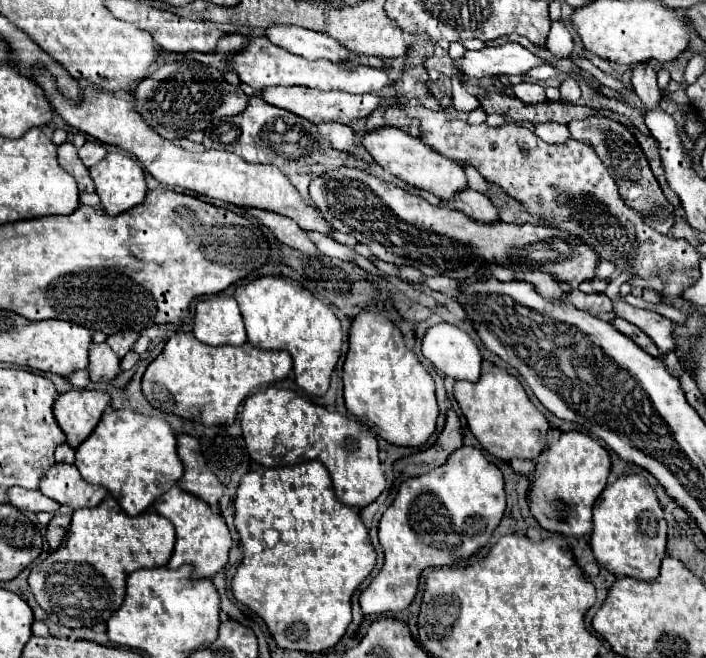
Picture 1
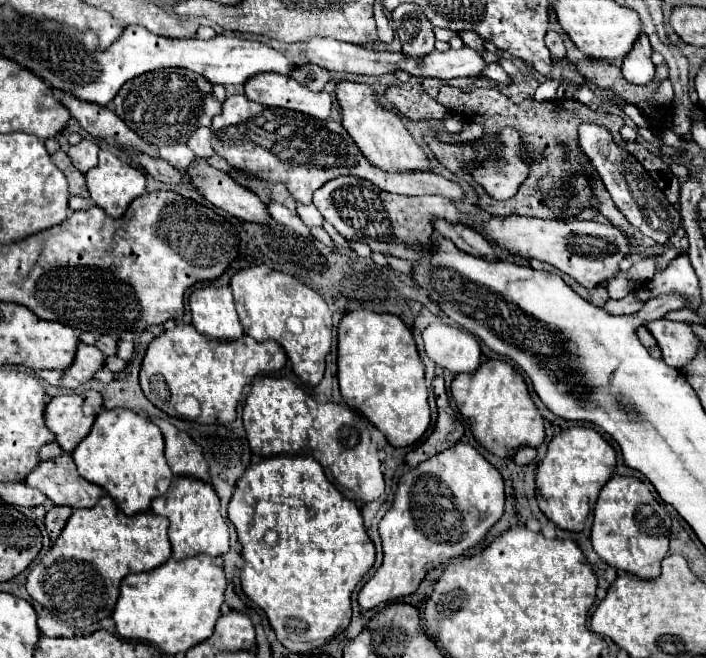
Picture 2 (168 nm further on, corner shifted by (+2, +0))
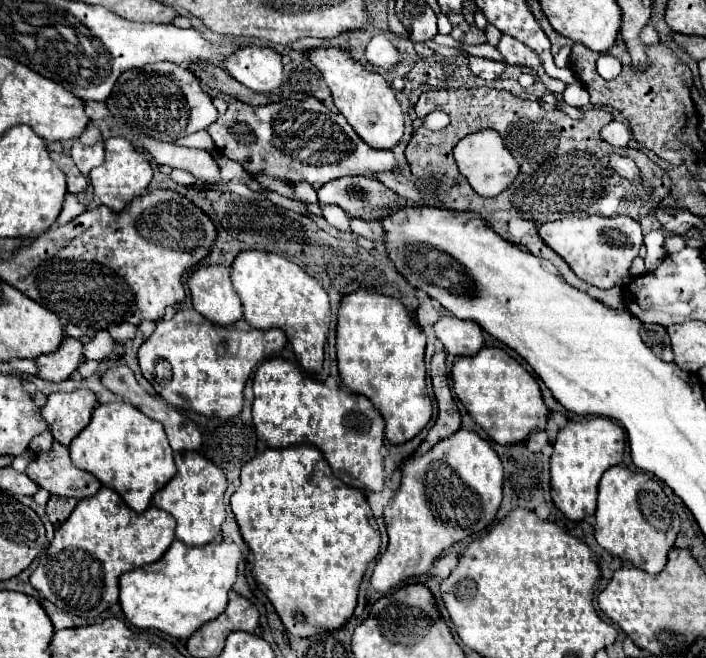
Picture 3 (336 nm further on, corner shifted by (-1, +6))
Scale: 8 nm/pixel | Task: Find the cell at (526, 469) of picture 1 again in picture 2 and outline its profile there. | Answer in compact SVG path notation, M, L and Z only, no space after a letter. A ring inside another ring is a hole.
M521 447L513 457L513 461L517 465L529 465L533 459L535 459L535 449L533 447Z

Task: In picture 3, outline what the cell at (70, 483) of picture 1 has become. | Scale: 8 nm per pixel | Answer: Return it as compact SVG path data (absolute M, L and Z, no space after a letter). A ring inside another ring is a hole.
M54 441L50 451L38 453L26 467L26 475L52 495L84 499L94 495L102 485L88 471L80 471L70 461L68 447Z

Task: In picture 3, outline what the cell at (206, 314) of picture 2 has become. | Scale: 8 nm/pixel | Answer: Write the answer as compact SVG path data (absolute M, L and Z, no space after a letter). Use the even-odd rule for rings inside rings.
M222 265L198 267L188 277L194 309L218 325L242 319L242 303L230 283L230 271Z

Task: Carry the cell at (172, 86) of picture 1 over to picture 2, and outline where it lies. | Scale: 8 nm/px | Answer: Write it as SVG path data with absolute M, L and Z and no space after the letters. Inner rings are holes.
M179 67L143 73L127 81L113 99L113 105L115 113L139 137L157 147L187 143L195 129L209 127L211 119L223 109L223 103L213 95L213 85L205 77Z

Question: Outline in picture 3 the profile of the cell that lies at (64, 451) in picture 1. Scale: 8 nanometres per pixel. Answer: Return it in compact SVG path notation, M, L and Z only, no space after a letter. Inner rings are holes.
M46 431L46 433L40 433L36 439L32 439L32 443L28 445L28 449L30 449L30 451L34 451L34 453L40 453L40 451L50 449L52 441L54 441L54 439L52 439L50 431Z

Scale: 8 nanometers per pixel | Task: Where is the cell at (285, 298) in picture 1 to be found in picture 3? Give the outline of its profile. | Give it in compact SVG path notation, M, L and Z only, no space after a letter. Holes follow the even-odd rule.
M242 251L232 263L232 285L242 301L244 319L256 329L284 329L296 359L306 371L318 371L330 325L330 301L320 283L296 263L264 251Z

